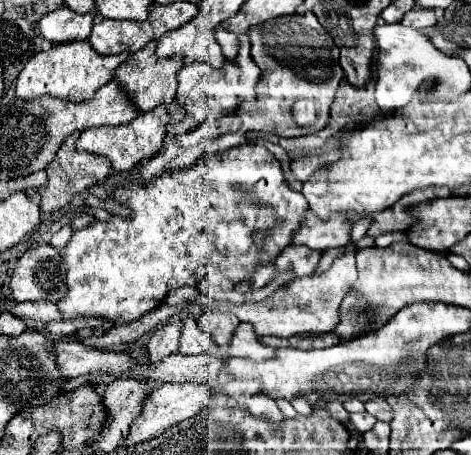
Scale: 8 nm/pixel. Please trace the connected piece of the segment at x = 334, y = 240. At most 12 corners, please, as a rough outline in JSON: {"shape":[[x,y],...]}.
{"shape":[[307,211],[305,223],[293,235],[293,245],[315,251],[347,247],[351,223],[333,213],[317,221]]}

